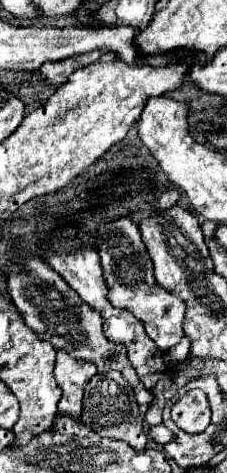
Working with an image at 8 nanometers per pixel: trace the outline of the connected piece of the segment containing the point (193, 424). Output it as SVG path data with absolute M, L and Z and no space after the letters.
M190 390L172 406L172 420L184 432L202 432L210 424L210 406L202 390Z

